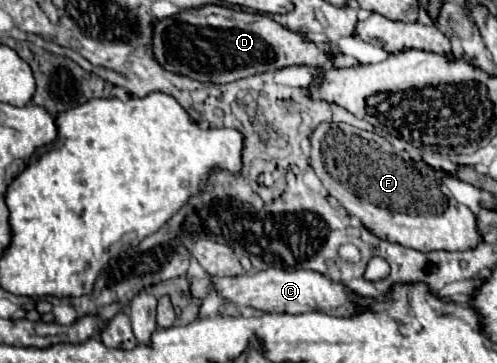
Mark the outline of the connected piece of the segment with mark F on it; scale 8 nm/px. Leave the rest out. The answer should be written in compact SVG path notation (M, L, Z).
M324 122L312 132L310 144L310 166L328 194L374 236L420 252L470 250L478 246L480 232L476 214L468 206L456 202L430 168L426 168L426 182L416 182L420 170L414 168L414 162L402 160L382 136L368 134L348 124Z

